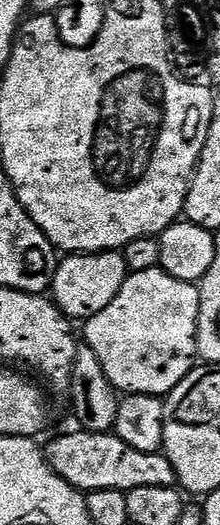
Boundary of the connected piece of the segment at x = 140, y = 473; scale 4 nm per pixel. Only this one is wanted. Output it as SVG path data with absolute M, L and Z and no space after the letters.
M73 431L56 437L50 445L45 445L44 451L50 469L79 492L120 490L128 493L140 486L175 487L172 462L168 462L162 452L132 450L128 442L108 432Z

